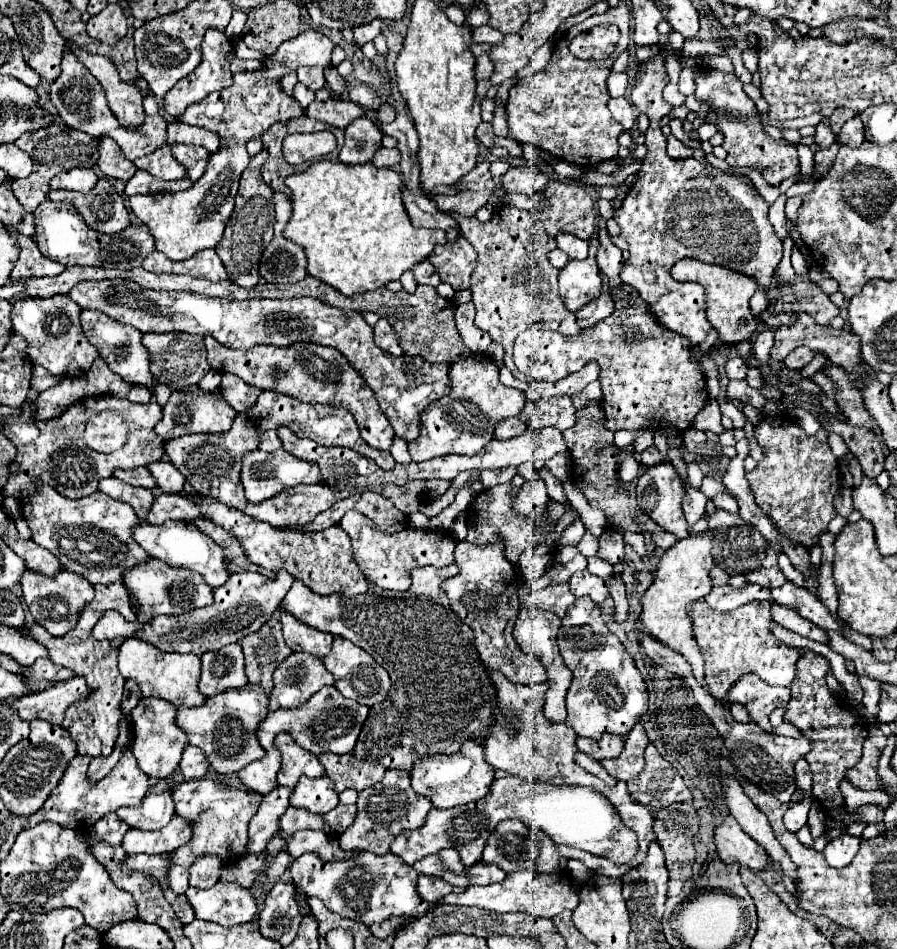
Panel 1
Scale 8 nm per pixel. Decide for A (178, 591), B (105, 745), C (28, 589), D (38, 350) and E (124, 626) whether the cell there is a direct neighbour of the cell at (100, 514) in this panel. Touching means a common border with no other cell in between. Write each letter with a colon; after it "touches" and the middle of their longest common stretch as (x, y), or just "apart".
A: touches (129, 569)
B: touches (109, 583)
C: touches (78, 575)
D: apart
E: apart

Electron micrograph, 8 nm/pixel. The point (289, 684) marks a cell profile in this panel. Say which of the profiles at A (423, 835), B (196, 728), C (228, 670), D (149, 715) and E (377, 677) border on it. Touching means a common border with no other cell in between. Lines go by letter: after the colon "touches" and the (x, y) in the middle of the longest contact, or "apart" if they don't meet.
A: apart
B: touches (268, 703)
C: apart
D: apart
E: touches (328, 671)

